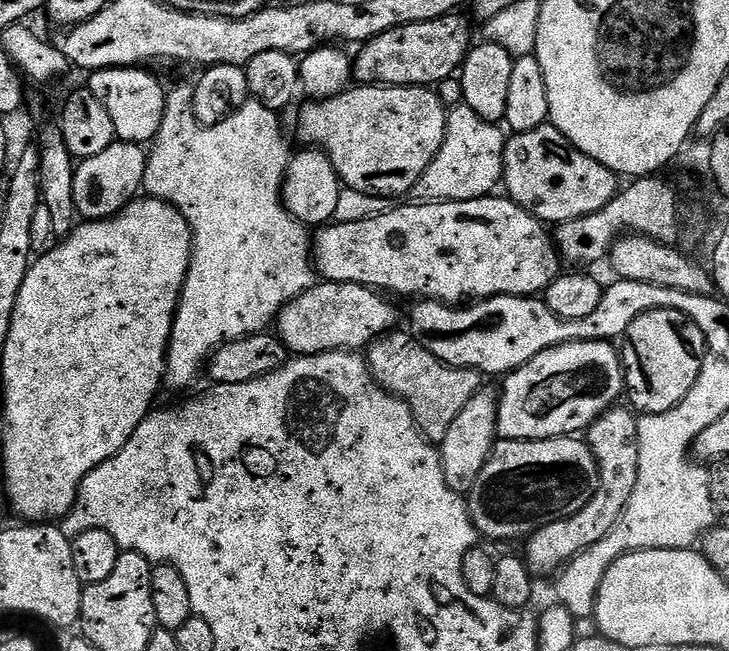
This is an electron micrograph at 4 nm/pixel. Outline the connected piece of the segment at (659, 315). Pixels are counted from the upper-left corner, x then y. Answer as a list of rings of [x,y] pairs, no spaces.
[[[650,310],[634,318],[623,337],[623,344],[626,396],[632,399],[631,407],[646,416],[666,414],[666,410],[674,410],[674,406],[690,394],[706,355],[702,330],[678,310]]]

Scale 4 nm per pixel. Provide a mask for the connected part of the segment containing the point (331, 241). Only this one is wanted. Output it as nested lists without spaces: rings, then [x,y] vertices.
[[[498,195],[470,201],[404,202],[396,210],[364,221],[329,223],[317,231],[317,236],[315,233],[314,267],[325,281],[334,284],[361,284],[384,294],[397,292],[400,296],[439,300],[453,306],[492,296],[535,297],[562,272],[553,233],[544,221]]]

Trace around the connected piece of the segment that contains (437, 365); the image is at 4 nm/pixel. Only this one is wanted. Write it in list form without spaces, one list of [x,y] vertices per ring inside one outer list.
[[[393,330],[379,336],[377,340],[373,340],[368,345],[366,349],[368,368],[376,381],[391,396],[397,396],[408,404],[408,409],[416,419],[416,426],[424,437],[433,442],[442,441],[446,438],[446,433],[450,430],[450,425],[454,422],[454,418],[458,418],[458,414],[462,414],[462,406],[466,406],[466,402],[470,402],[470,398],[474,398],[474,394],[481,391],[481,373],[475,372],[472,368],[455,368],[449,364],[444,364],[438,358],[434,358],[434,354],[430,354],[430,350],[426,350],[426,346],[422,346],[407,331],[400,331]]]

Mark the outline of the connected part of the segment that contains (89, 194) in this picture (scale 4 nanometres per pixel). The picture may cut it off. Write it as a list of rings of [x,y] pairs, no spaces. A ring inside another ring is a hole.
[[[116,141],[101,154],[81,161],[76,167],[74,198],[77,215],[85,221],[115,216],[141,191],[147,151],[139,144]]]

